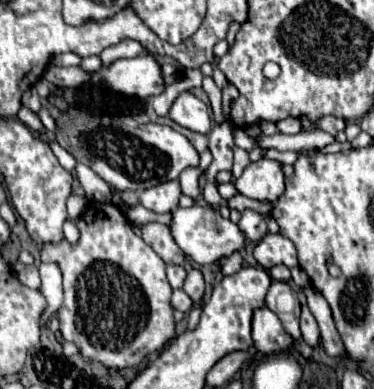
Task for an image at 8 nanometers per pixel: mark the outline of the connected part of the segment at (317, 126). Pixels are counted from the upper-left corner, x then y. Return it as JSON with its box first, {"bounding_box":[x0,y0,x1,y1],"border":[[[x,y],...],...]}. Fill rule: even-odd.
{"bounding_box":[314,116,346,134],"border":[[[322,116],[314,122],[314,130],[324,130],[330,134],[336,134],[338,130],[344,130],[346,120],[344,118],[336,118],[336,116]]]}

